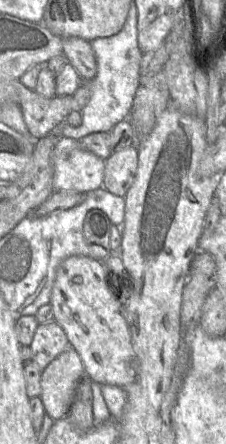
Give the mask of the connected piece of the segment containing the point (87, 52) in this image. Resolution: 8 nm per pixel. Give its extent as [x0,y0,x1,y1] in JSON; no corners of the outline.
[62,37,97,81]

